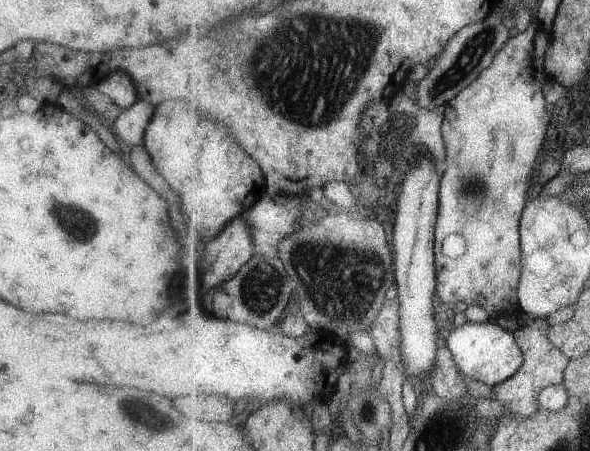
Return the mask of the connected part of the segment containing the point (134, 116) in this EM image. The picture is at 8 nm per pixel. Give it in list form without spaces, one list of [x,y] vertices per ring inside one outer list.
[[[137,98],[136,102],[125,108],[113,120],[110,126],[114,136],[123,140],[128,146],[143,144],[143,132],[152,118],[152,104]]]

